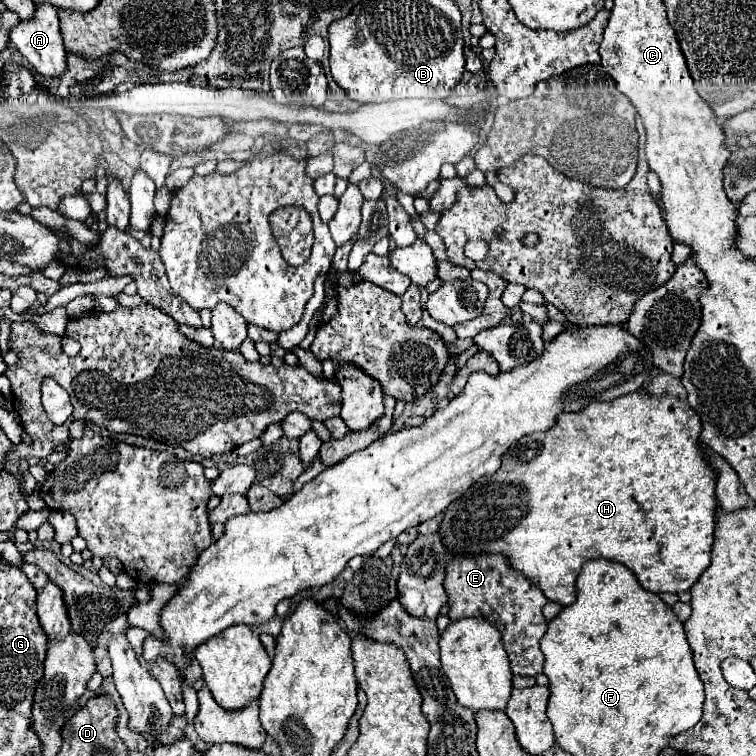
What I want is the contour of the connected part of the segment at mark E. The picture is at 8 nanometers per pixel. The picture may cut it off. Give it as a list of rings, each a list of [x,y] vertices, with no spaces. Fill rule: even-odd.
[[[464,556],[448,562],[444,586],[448,592],[448,616],[452,622],[468,616],[486,618],[500,630],[514,674],[536,676],[542,672],[544,656],[538,644],[548,626],[542,614],[548,598],[540,592],[540,588],[536,588],[536,584],[528,584],[524,576],[512,572],[504,564],[504,556]]]

